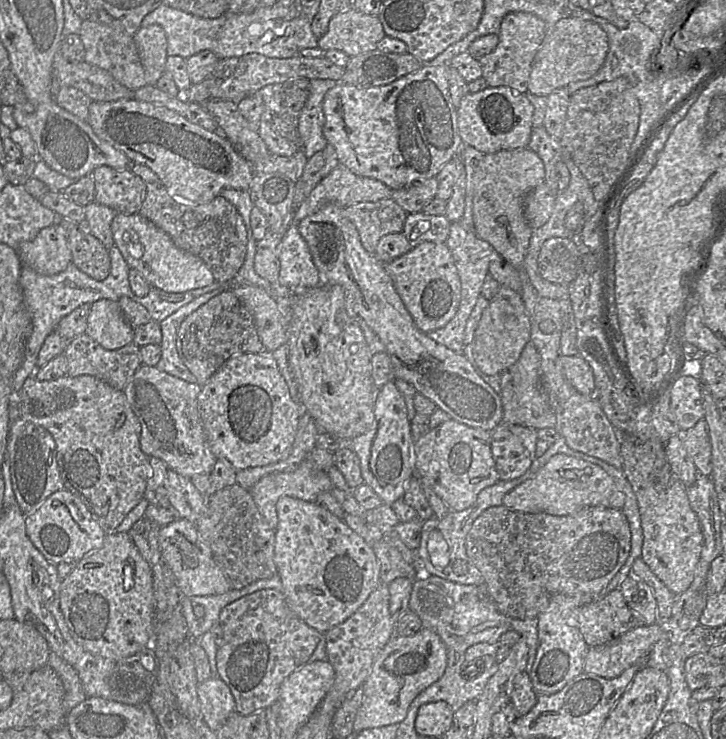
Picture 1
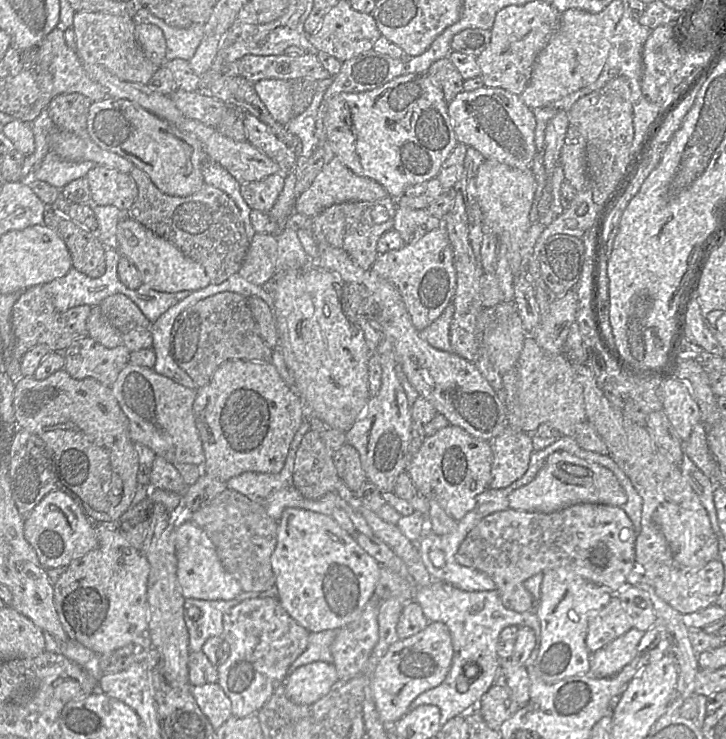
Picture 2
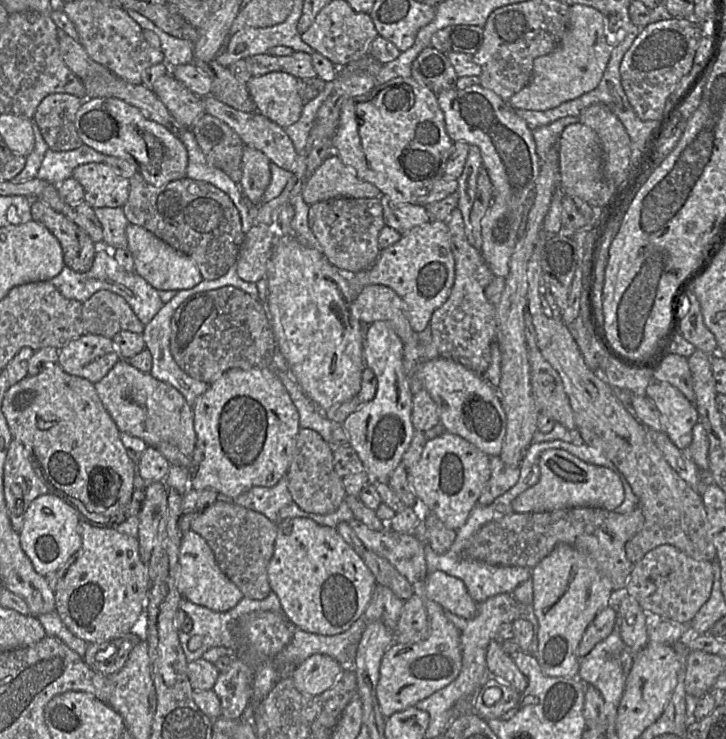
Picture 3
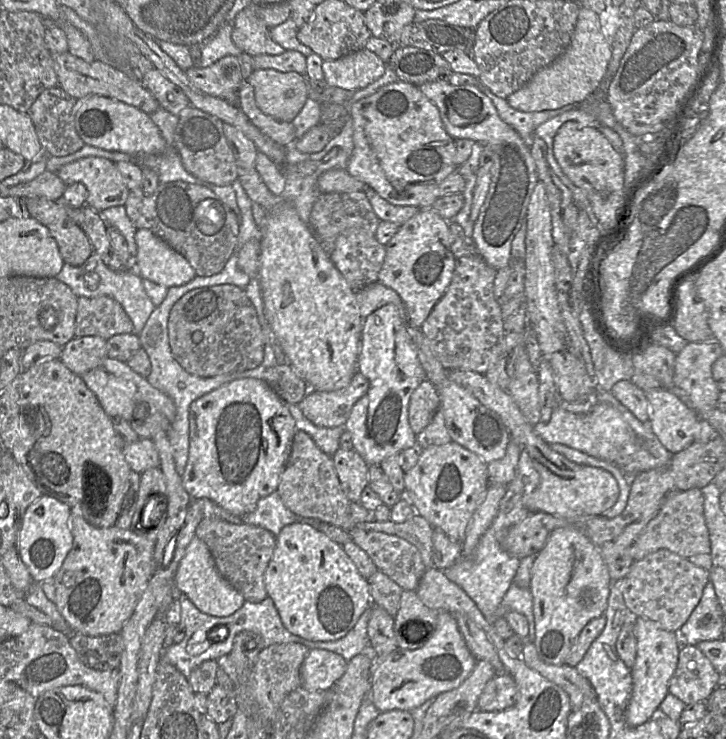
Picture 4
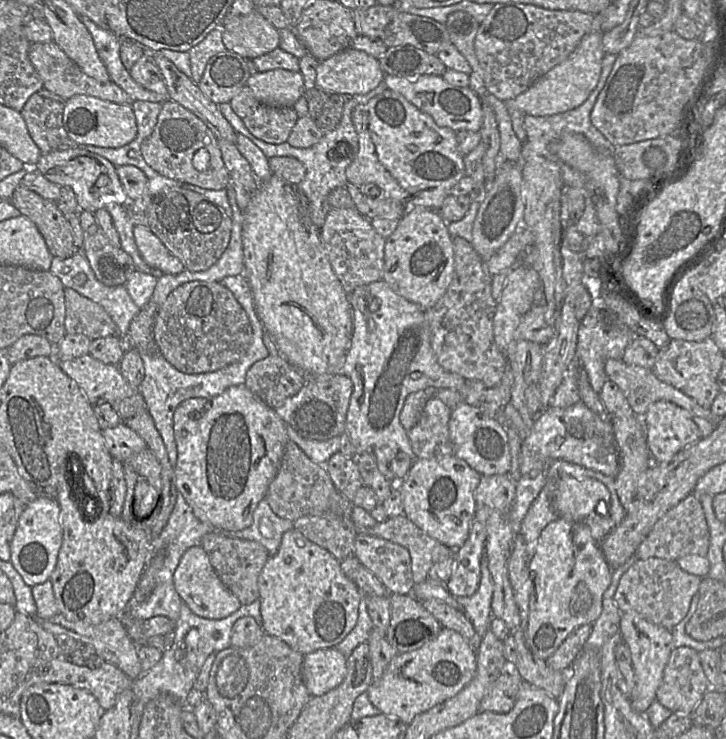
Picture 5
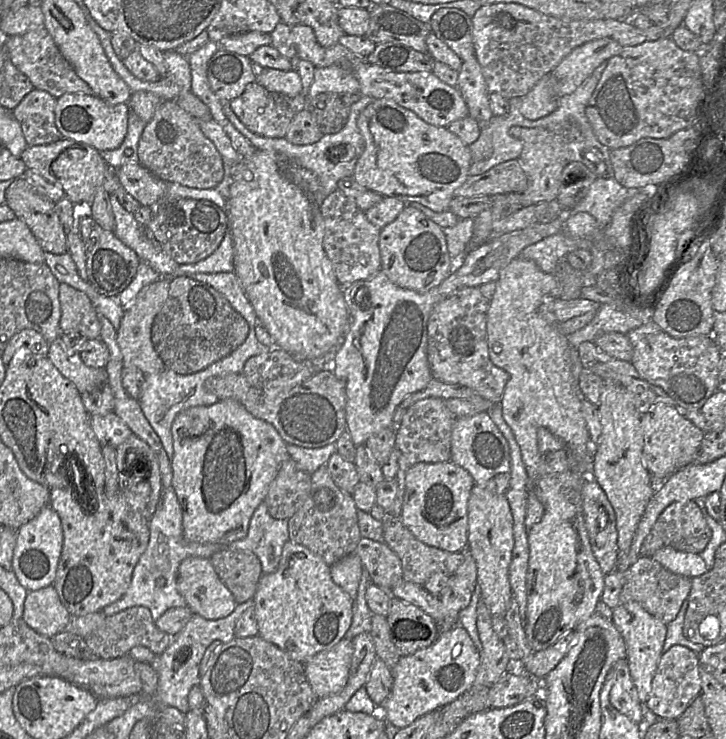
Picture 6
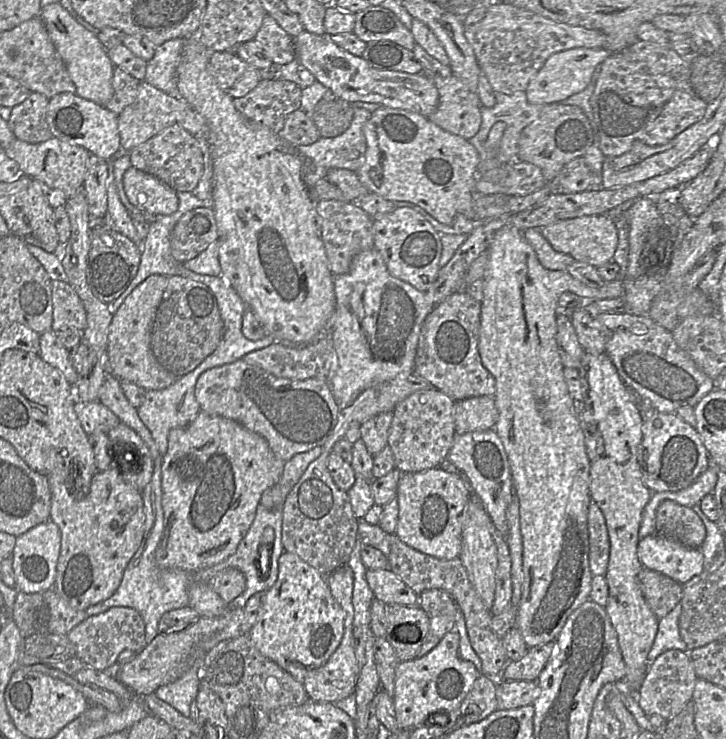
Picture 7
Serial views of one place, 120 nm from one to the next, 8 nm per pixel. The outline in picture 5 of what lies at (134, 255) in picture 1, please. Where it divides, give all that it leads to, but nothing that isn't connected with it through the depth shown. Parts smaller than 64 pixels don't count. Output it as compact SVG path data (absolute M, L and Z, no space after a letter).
M135 225L135 243L143 260L161 274L179 274L185 270L182 262L172 255L161 240L147 227Z

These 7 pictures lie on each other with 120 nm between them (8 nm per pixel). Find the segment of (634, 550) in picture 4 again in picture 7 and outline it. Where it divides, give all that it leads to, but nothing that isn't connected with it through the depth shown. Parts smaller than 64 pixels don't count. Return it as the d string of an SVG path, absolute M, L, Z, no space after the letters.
M665 500L656 511L656 533L674 539L689 548L699 548L706 537L706 528L690 507Z

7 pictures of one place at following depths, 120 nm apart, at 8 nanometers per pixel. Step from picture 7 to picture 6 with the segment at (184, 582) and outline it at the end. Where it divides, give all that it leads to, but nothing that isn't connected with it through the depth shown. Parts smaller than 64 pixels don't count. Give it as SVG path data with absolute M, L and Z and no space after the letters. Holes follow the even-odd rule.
M172 488L163 490L156 511L148 520L150 531L146 550L141 555L134 568L131 584L126 593L116 602L102 609L104 615L110 616L134 606L142 606L150 610L154 622L170 608L187 606L184 597L177 589L177 574L181 562L188 557L203 557L210 559L218 551L227 550L220 543L192 543L183 535L183 514L177 495ZM166 579L164 587L158 587L156 581Z

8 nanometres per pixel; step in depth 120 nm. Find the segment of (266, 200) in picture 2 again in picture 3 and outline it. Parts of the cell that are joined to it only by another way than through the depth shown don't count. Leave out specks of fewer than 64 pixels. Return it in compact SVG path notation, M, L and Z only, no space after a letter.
M244 146L239 187L250 205L262 203L263 195L271 180L270 163L261 151Z

